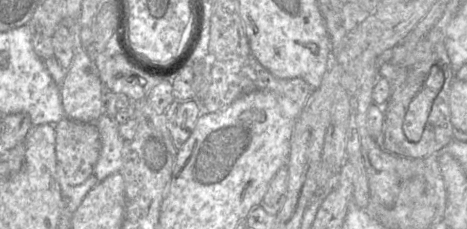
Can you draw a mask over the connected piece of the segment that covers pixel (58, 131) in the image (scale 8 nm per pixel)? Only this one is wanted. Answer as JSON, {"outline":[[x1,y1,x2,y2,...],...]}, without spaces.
{"outline":[[63,118,54,125,55,156,71,186,83,183,93,172,101,150,96,123]]}

